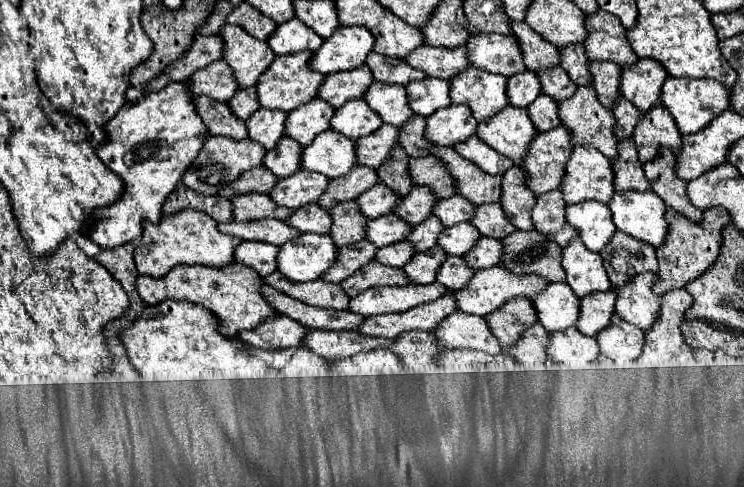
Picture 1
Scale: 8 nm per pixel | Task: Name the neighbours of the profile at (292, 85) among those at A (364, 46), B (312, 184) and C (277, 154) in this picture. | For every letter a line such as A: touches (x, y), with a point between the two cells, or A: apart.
A: touches (312, 67)
B: apart
C: apart

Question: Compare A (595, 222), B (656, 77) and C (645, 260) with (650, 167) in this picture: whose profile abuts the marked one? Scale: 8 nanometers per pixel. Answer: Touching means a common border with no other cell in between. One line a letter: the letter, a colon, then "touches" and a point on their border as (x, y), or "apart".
A: apart
B: apart
C: apart

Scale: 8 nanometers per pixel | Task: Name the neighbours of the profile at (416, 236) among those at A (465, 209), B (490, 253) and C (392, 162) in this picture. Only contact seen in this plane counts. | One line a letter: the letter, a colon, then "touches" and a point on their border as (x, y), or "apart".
A: touches (438, 220)
B: apart
C: apart

